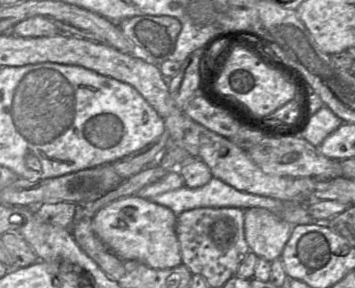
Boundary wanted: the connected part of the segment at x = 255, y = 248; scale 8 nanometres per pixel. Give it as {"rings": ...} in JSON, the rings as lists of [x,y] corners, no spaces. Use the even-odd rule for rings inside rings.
{"rings":[[[261,207],[244,210],[244,235],[250,250],[272,262],[280,258],[290,238],[292,225]]]}

